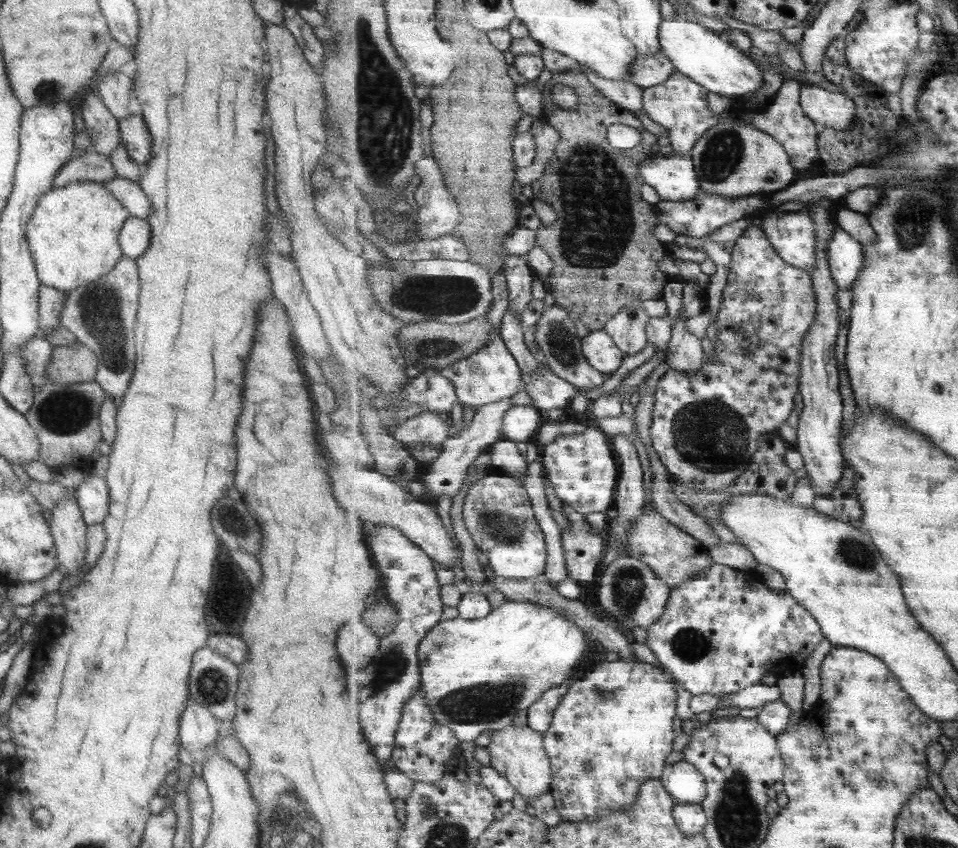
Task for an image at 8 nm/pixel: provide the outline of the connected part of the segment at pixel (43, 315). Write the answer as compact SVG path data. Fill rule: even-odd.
M40 285L38 288L38 336L44 338L44 334L47 331L52 331L55 327L59 327L58 314L63 308L66 294L67 292Z

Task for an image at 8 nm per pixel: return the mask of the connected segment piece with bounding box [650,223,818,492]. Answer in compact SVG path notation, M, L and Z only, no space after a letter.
M754 223L741 238L735 241L735 246L730 250L733 255L733 262L716 320L716 343L714 343L714 354L716 355L714 359L707 357L706 354L704 363L698 368L698 371L692 373L669 368L658 381L655 390L656 403L652 427L650 428L652 445L659 453L673 482L677 485L693 487L695 491L715 492L733 485L741 475L745 475L751 466L753 456L762 443L762 438L768 434L777 433L779 426L785 424L787 418L791 418L793 408L795 408L795 398L800 393L803 343L818 313L818 294L814 288L813 277L806 270L795 268L788 264L788 261L784 261L777 254L776 248L771 244L767 233L760 224Z

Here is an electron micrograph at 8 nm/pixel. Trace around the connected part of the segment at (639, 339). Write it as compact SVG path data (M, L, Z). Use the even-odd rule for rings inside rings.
M636 300L626 304L604 328L615 344L626 356L635 356L643 352L649 344L647 327L652 319L643 308L643 301Z

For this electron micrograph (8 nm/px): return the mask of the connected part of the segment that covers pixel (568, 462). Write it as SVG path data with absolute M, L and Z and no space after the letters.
M588 428L583 434L560 434L555 442L544 447L543 465L547 469L549 482L557 497L566 505L575 508L583 515L593 512L606 513L607 510L615 508L616 492L620 480L620 462L612 449L612 441L599 428Z

